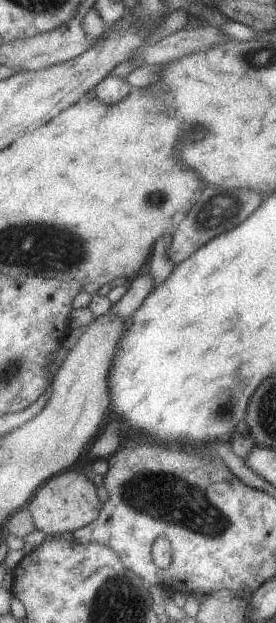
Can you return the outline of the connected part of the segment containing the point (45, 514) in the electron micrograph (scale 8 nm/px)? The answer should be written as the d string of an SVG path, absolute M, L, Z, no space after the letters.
M65 471L54 476L35 494L28 505L38 529L43 530L47 537L50 537L62 533L75 533L94 523L105 508L105 503L98 495L98 488L87 472Z

